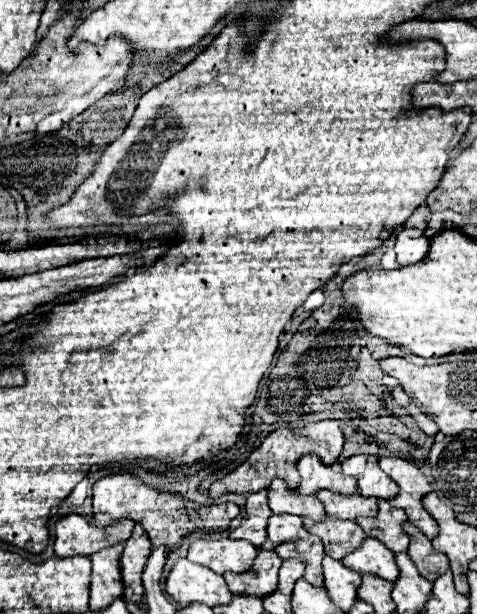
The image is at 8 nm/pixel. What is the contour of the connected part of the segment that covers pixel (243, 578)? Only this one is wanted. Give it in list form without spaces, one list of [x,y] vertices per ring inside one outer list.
[[[259,550],[249,572],[225,572],[223,578],[233,594],[253,594],[263,598],[277,588],[279,566],[281,558],[273,550]]]

